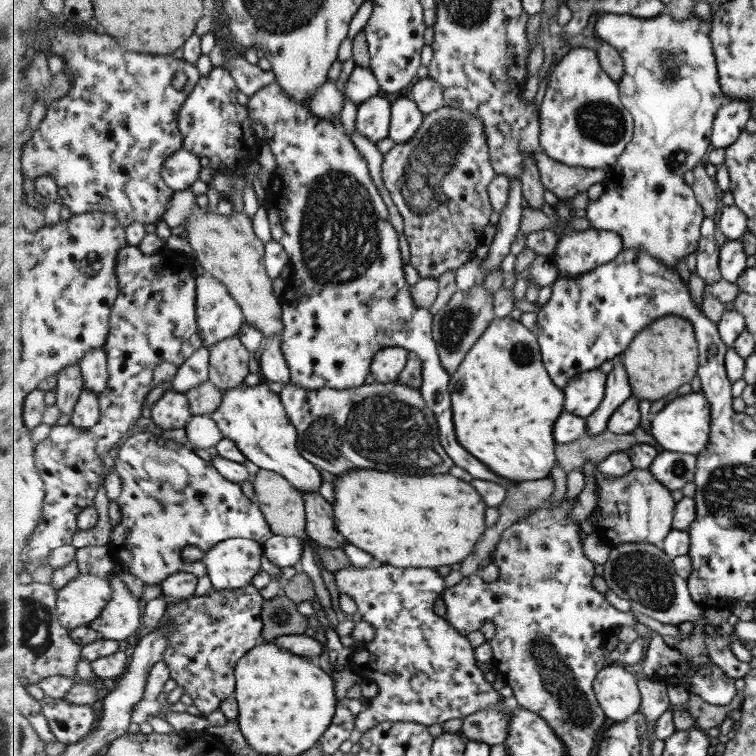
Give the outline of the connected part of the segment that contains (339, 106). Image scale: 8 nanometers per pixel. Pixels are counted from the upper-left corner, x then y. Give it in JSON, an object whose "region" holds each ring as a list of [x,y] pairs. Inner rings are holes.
{"region":[[[329,81],[323,84],[313,96],[307,98],[307,104],[310,110],[323,120],[337,120],[341,118],[343,106],[345,106],[345,95],[339,91],[339,87]]]}

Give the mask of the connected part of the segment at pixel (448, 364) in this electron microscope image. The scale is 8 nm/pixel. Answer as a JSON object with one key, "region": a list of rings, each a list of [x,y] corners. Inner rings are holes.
{"region":[[[483,284],[465,291],[456,291],[442,309],[434,315],[434,339],[438,344],[443,366],[451,374],[457,373],[463,359],[482,338],[483,333],[494,322],[495,296]]]}

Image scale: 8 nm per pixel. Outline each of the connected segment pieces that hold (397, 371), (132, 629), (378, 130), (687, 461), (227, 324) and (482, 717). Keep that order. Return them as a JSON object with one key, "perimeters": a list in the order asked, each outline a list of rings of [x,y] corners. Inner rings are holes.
{"perimeters":[[[[391,347],[379,351],[371,366],[371,375],[379,383],[396,382],[408,363],[409,351]]],[[[110,578],[110,580],[115,589],[113,598],[111,598],[109,604],[103,608],[103,612],[99,615],[99,618],[89,625],[93,630],[101,632],[105,639],[123,642],[127,640],[131,634],[137,632],[137,629],[141,626],[144,603],[131,594],[121,578]]],[[[387,95],[374,96],[358,105],[357,124],[361,136],[367,136],[376,145],[390,136],[392,102]]],[[[661,451],[650,472],[671,490],[683,490],[685,484],[694,482],[698,457],[683,452]]],[[[200,273],[198,280],[198,325],[204,346],[238,336],[246,322],[242,305],[227,286],[211,274]]],[[[499,708],[475,712],[463,719],[461,736],[468,741],[477,740],[491,746],[503,744],[511,730],[511,716]]]]}

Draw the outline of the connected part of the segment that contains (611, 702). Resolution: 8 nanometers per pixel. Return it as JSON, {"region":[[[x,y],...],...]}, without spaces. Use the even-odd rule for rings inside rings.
{"region":[[[610,664],[598,675],[594,689],[601,708],[614,722],[623,722],[639,714],[641,691],[637,678],[625,666]]]}

